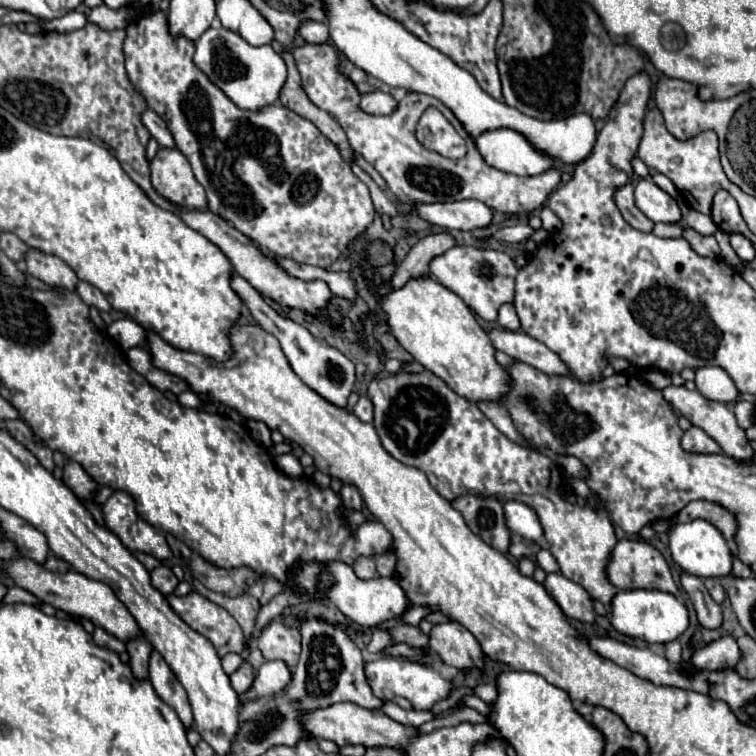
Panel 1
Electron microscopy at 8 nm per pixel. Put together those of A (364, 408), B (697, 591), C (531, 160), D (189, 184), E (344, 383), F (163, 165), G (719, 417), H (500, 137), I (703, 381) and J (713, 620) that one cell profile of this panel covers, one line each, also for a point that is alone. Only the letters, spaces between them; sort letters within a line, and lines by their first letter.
A
B J
C H
D F
E
G
I

